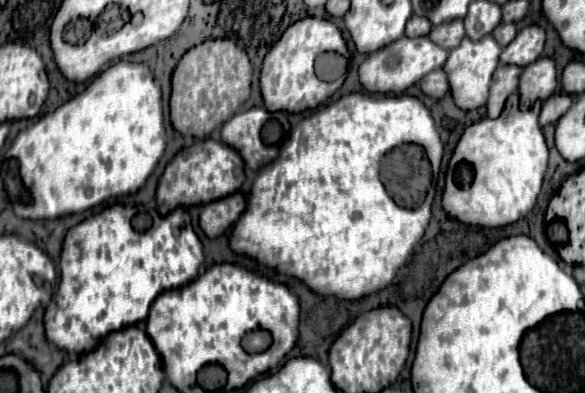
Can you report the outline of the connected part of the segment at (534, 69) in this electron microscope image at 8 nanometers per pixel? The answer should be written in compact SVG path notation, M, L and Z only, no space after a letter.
M549 57L537 59L537 63L531 63L521 73L521 107L529 109L533 101L547 99L557 87L557 69L555 61Z

